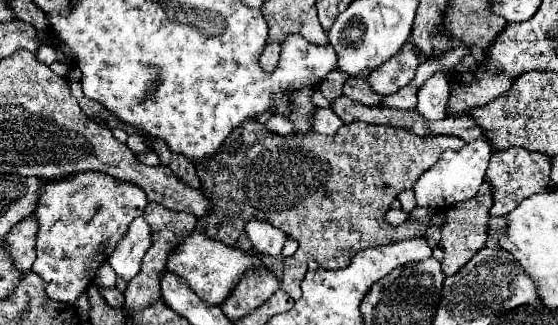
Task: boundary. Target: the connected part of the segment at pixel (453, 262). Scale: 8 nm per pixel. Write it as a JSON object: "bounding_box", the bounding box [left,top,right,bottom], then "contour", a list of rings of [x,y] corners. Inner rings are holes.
{"bounding_box":[439,181,493,275],"contour":[[[483,181],[479,195],[475,195],[473,199],[469,199],[467,203],[459,203],[451,209],[445,211],[445,225],[441,227],[441,241],[439,241],[439,249],[445,253],[441,265],[443,265],[443,273],[445,275],[453,275],[457,273],[479,249],[485,247],[485,241],[489,237],[489,209],[493,205],[493,193],[491,193],[491,185],[487,181]]]}

